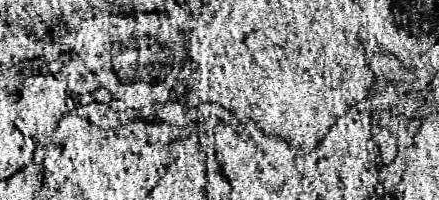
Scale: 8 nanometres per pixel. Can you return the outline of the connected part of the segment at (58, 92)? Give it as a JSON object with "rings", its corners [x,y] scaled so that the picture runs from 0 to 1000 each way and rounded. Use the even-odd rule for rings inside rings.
{"rings":[[[141,365],[73,370],[64,380],[64,395],[55,395],[41,475],[46,485],[36,505],[36,625],[55,675],[73,685],[77,705],[91,705],[123,635],[141,555],[153,545],[148,530],[155,485],[150,385]]]}

